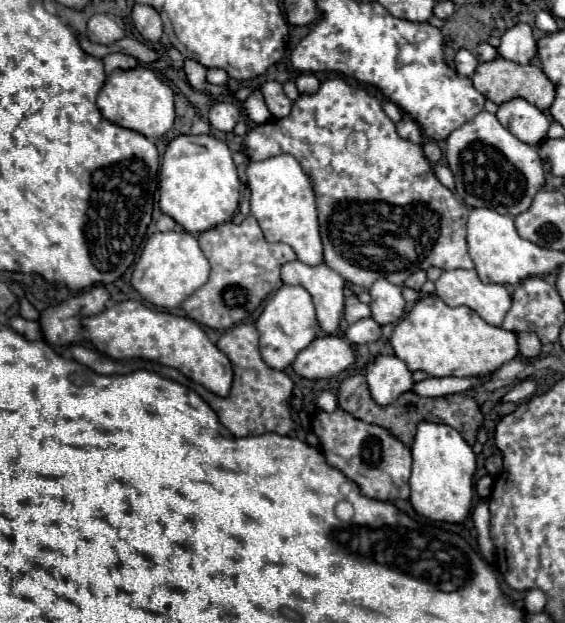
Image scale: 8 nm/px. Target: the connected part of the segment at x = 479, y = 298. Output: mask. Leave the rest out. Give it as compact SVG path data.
M450 270L442 272L442 276L436 280L436 294L448 304L448 306L468 306L476 314L480 314L486 322L500 326L504 320L504 314L510 310L510 294L504 284L484 284L476 270Z

